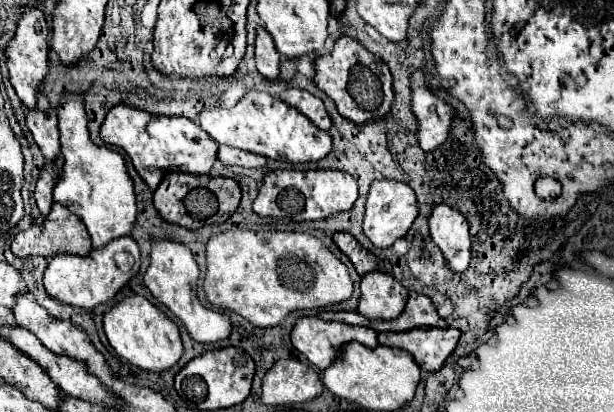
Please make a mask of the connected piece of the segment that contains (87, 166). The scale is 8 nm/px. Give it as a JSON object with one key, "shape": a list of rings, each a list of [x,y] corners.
{"shape":[[[64,92],[56,108],[60,130],[60,152],[64,156],[64,168],[54,184],[54,202],[64,204],[76,214],[92,236],[92,246],[102,248],[106,242],[128,236],[136,222],[136,196],[132,180],[126,172],[124,158],[110,148],[96,146],[90,140],[88,116],[84,110],[84,98],[76,92]]]}

